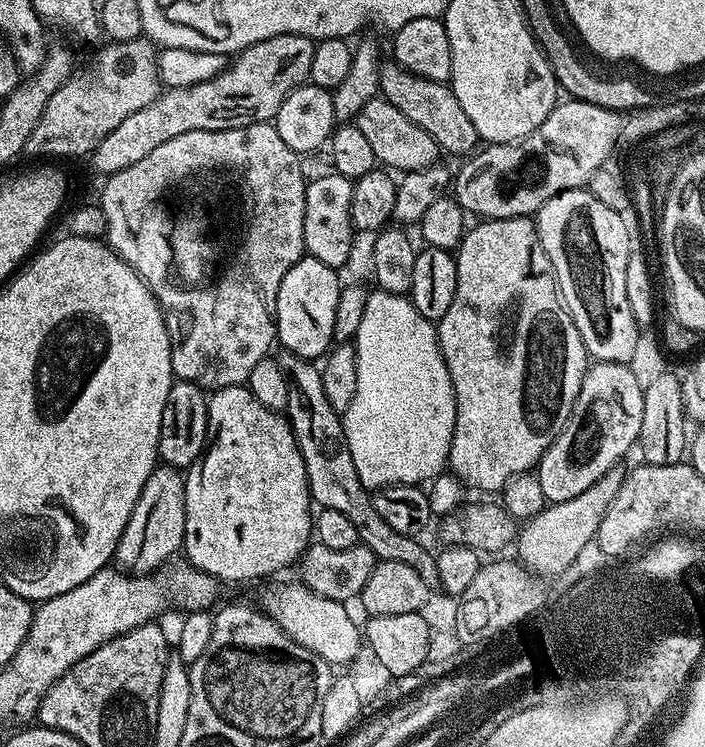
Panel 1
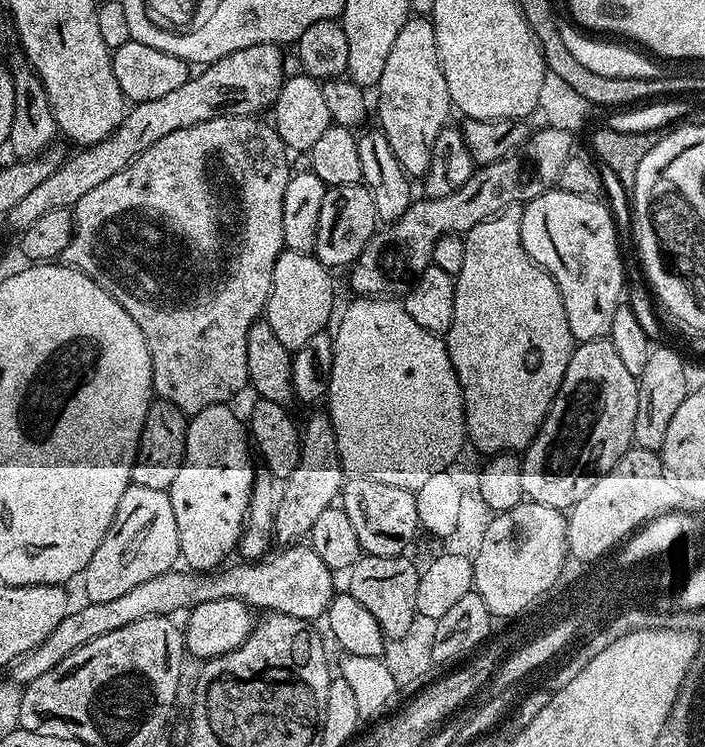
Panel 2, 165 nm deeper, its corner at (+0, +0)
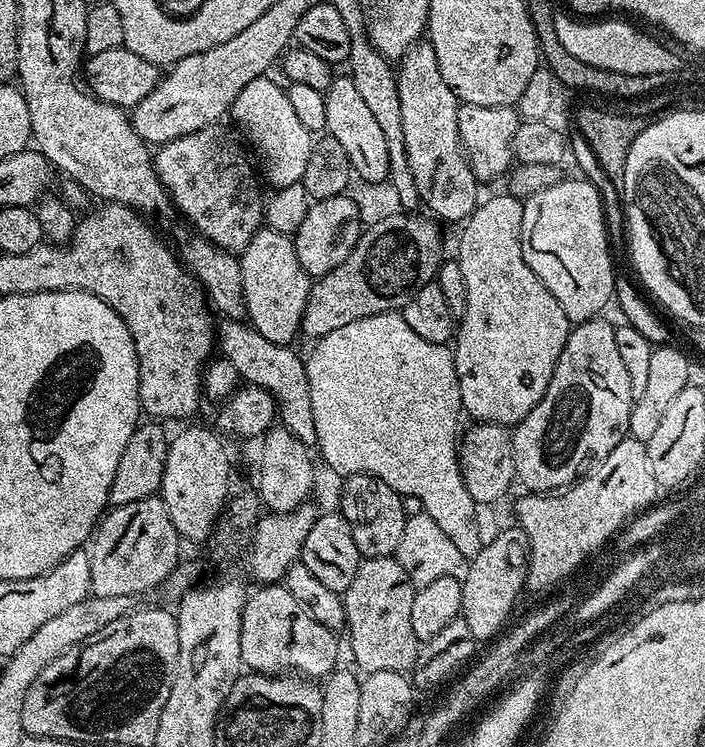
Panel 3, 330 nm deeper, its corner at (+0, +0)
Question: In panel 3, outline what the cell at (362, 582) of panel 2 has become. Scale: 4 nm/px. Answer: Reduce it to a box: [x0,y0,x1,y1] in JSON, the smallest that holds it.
[342,555,418,673]

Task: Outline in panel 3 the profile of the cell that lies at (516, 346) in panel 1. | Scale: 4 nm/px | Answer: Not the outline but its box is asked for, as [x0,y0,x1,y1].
[452,194,570,426]

